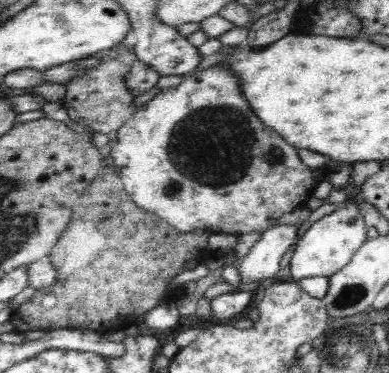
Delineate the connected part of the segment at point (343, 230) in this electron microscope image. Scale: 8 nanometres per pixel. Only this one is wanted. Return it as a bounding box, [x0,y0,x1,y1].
[289,205,367,281]

